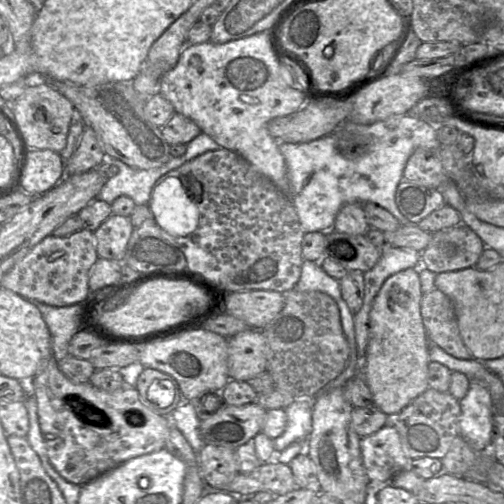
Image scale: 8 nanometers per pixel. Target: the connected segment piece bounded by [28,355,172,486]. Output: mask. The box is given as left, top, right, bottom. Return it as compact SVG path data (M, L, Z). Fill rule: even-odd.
M50 355L42 362L36 374L28 382L28 395L33 395L37 401L39 425L49 461L53 468L70 483L83 486L132 458L156 452L166 447L172 425L170 417L159 415L147 407L134 386L126 386L114 392L106 392L96 388L90 382L74 383L59 370L53 355Z

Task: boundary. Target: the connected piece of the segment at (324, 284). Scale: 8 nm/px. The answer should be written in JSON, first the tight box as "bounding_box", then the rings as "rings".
{"bounding_box":[295,260,343,310],"rings":[[[304,260],[300,278],[295,286],[299,291],[319,291],[331,296],[340,310],[343,303],[339,280],[329,276],[319,262]]]}

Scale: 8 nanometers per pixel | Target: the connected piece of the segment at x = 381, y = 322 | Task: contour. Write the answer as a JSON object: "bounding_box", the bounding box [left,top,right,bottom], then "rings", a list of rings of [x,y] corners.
{"bounding_box":[361,268,429,416],"rings":[[[408,268],[385,280],[369,314],[369,340],[364,363],[361,365],[362,378],[372,393],[374,405],[388,416],[399,413],[412,400],[429,389],[429,340],[421,316],[422,296],[418,268]]]}

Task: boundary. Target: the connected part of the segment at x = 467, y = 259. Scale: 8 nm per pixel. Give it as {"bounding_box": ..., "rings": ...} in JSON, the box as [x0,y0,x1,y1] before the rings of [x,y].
{"bounding_box":[421,224,485,274],"rings":[[[460,224],[432,234],[421,264],[436,274],[470,268],[477,264],[485,247],[470,227]]]}

